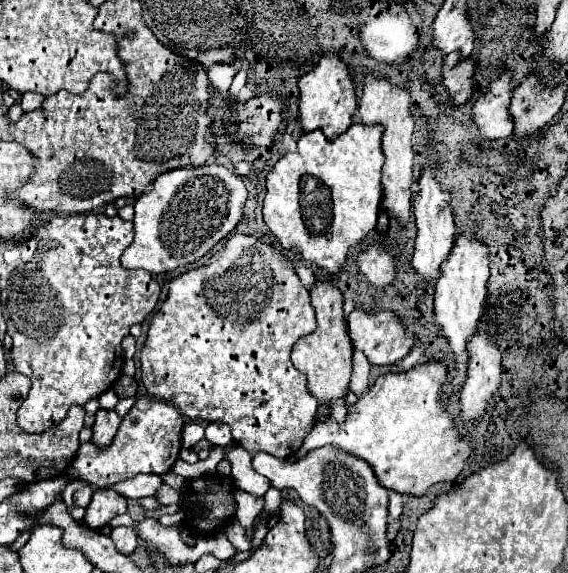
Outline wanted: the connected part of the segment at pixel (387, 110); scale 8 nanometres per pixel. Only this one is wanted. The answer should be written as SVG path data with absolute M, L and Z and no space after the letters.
M368 76L364 80L364 96L358 102L358 112L360 120L366 126L382 126L382 152L384 152L384 166L382 166L382 200L380 208L384 208L388 214L396 218L396 222L404 228L410 220L410 208L412 208L412 164L414 164L414 152L410 144L410 136L414 130L414 118L408 112L410 106L410 96L402 88L394 88L388 80L384 78L372 78Z

